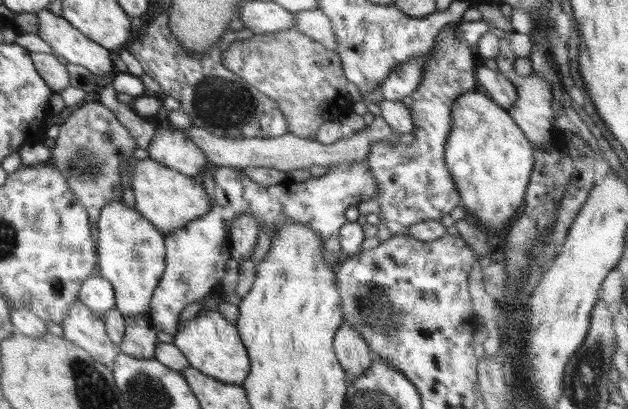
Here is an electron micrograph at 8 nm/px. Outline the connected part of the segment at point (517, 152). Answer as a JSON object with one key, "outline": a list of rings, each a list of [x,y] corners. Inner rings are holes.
{"outline":[[[479,87],[456,99],[451,111],[451,132],[445,144],[445,163],[456,185],[467,216],[476,219],[487,232],[500,232],[510,226],[525,202],[534,166],[534,149],[508,110],[500,107]]]}

